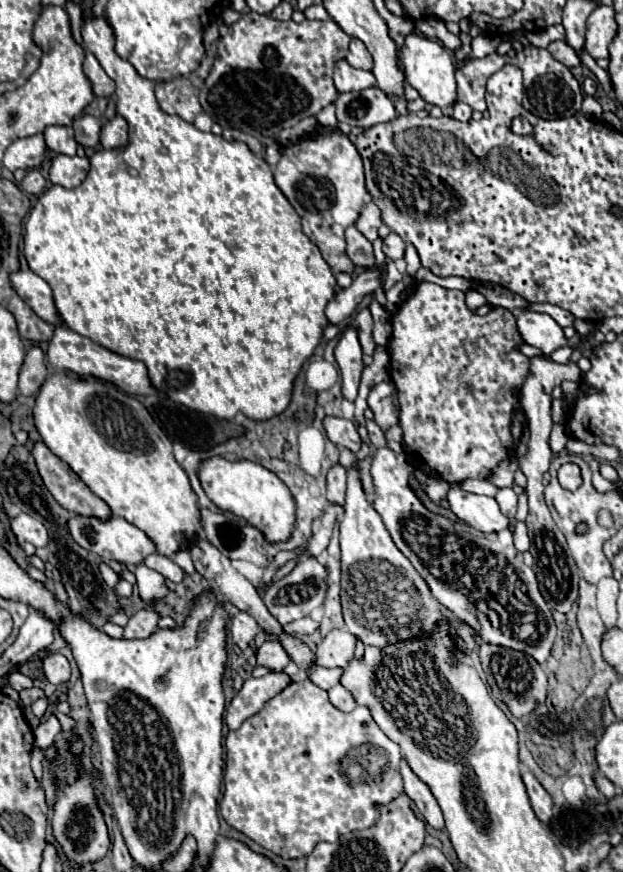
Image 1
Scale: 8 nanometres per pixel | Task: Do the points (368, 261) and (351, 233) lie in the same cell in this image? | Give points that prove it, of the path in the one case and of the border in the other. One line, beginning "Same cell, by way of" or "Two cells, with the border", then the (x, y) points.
Same cell, by way of (368, 251)

